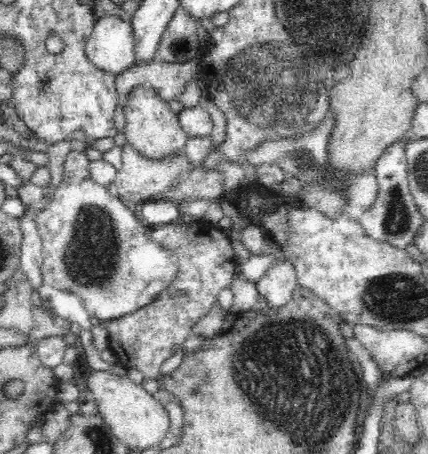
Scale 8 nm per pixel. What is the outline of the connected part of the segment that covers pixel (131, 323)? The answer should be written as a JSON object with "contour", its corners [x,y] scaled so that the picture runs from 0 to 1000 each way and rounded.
{"contour":[[[479,485],[439,500],[423,489],[355,498],[348,520],[414,562],[414,604],[353,672],[255,707],[245,720],[276,804],[325,815],[336,835],[371,837],[386,793],[432,756],[451,720],[498,678],[509,643],[537,634],[554,599],[554,568],[533,509]]]}

